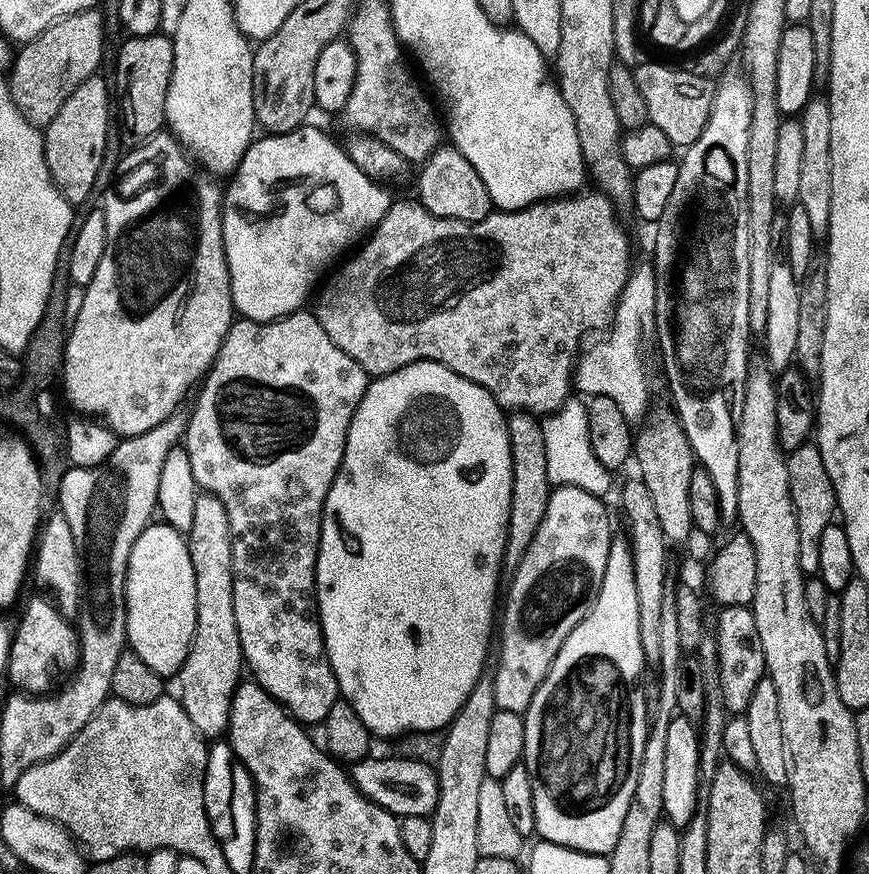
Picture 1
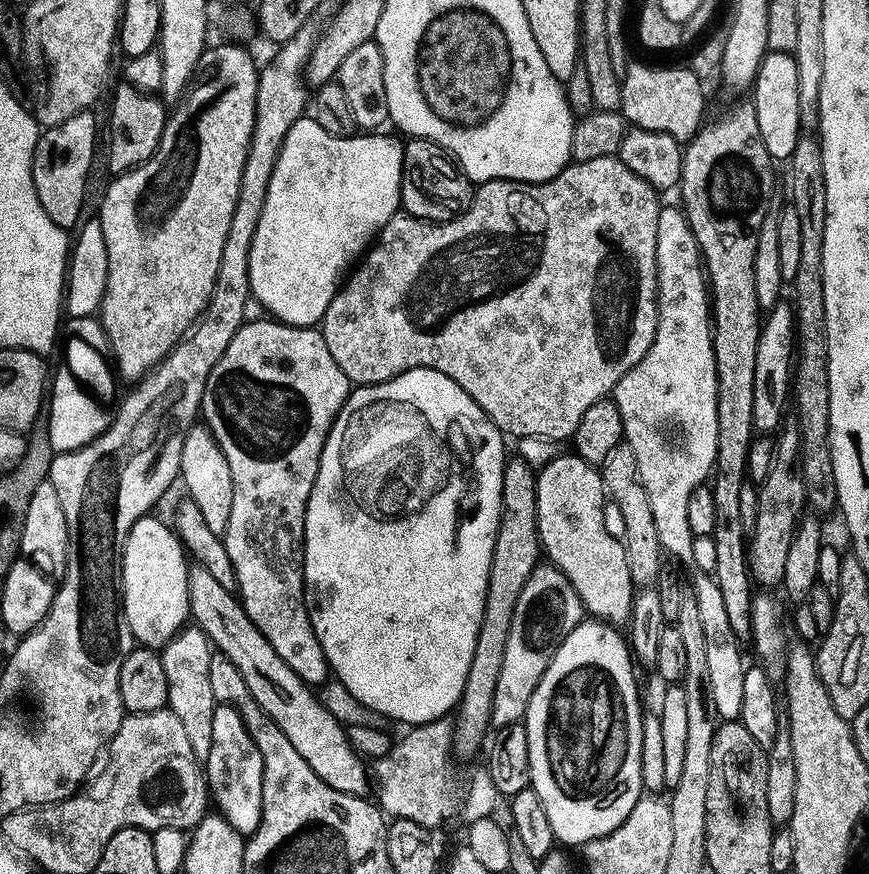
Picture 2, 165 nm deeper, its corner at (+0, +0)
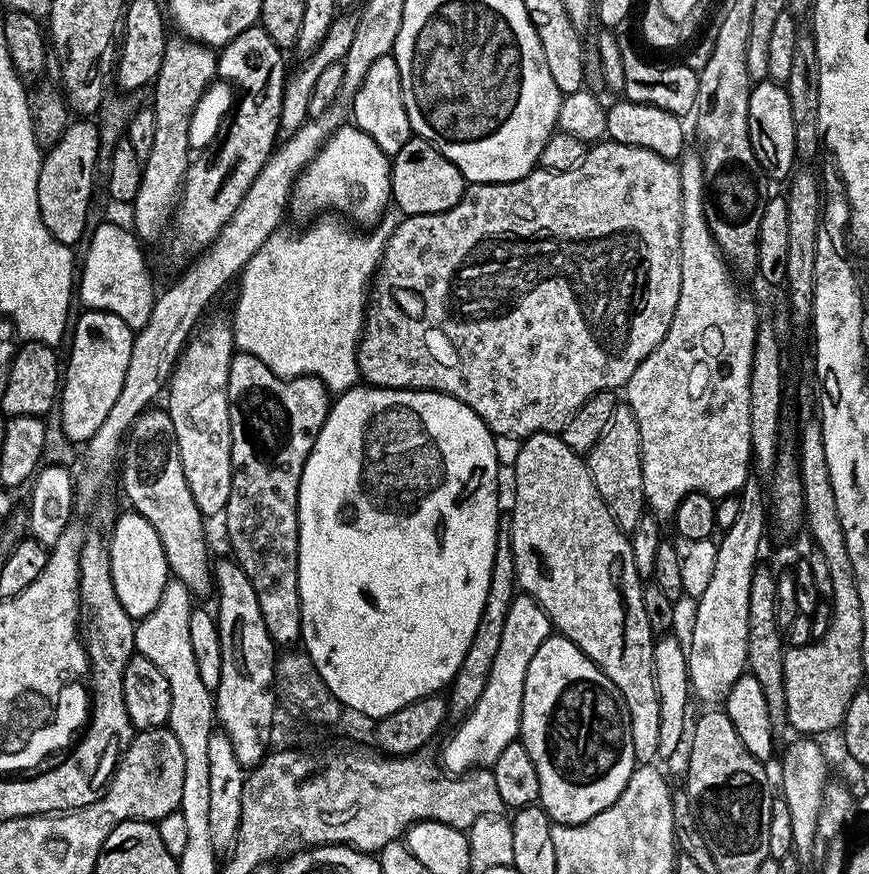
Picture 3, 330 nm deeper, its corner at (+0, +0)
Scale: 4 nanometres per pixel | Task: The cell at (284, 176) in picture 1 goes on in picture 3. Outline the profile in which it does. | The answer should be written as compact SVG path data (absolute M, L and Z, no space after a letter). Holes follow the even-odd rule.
M345 126L335 133L321 146L320 152L309 162L308 167L296 177L295 187L291 192L290 208L296 212L314 212L327 204L344 204L352 196L352 216L362 220L366 226L379 221L384 207L389 207L392 197L392 165L390 157L383 152L361 128Z

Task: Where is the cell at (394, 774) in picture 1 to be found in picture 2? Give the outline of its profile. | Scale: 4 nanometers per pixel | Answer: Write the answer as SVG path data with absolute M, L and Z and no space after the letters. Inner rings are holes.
M202 566L193 567L189 571L188 598L191 619L204 629L209 641L214 642L217 649L220 647L228 655L227 663L236 668L246 682L247 695L251 699L253 696L260 707L257 709L274 721L278 730L286 734L286 738L290 738L290 746L294 746L294 750L306 758L310 770L314 770L314 774L318 774L318 778L322 778L322 782L334 790L363 793L368 780L360 765L361 757L352 750L345 725L340 725L335 714L316 701L312 693L315 691L298 674L294 674L286 662L282 662L274 646L270 646L267 635L261 633L244 613L244 606L239 599Z

